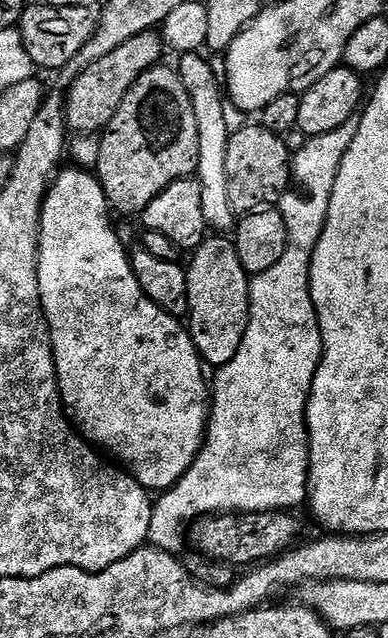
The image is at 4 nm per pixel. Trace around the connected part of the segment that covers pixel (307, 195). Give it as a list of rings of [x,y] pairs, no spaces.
[[[361,113],[353,114],[346,123],[340,124],[340,128],[334,129],[333,132],[324,132],[324,136],[307,138],[302,148],[293,151],[290,160],[290,173],[293,185],[295,187],[298,185],[298,190],[294,190],[295,188],[287,189],[286,195],[281,198],[276,207],[284,216],[284,224],[288,228],[288,248],[284,252],[284,256],[280,256],[280,261],[273,268],[268,268],[268,272],[255,274],[250,279],[250,323],[248,324],[248,332],[244,332],[244,340],[240,344],[236,356],[232,356],[232,360],[228,360],[228,364],[217,367],[215,374],[218,375],[212,378],[212,405],[208,410],[206,437],[202,449],[198,452],[198,459],[190,465],[186,475],[171,490],[159,493],[156,501],[153,503],[152,520],[148,524],[149,545],[178,556],[183,553],[182,542],[184,546],[184,531],[187,529],[188,524],[204,514],[290,512],[295,509],[293,506],[298,506],[301,502],[303,505],[307,501],[310,488],[310,434],[306,430],[306,405],[310,399],[310,389],[322,359],[322,333],[320,332],[320,324],[316,316],[316,308],[312,304],[312,292],[310,291],[312,252],[316,252],[316,244],[320,244],[320,232],[324,232],[324,224],[328,220],[328,204],[332,200],[332,188],[336,188],[336,176],[340,172],[340,164],[344,160],[344,155],[348,153],[348,148],[352,148],[352,140],[356,140],[356,132],[360,128],[361,119]]]

